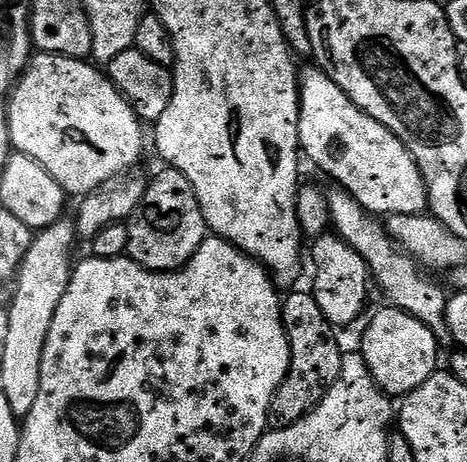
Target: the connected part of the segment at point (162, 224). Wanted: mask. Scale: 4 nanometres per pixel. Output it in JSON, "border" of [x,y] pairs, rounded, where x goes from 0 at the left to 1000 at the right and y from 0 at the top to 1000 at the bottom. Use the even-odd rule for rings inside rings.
{"border":[[[347,366],[347,377],[325,379],[319,405],[302,435],[302,448],[274,474],[274,556],[306,580],[338,589],[383,584],[411,563],[413,550],[443,513],[439,470],[426,450],[418,407],[383,370]]]}

